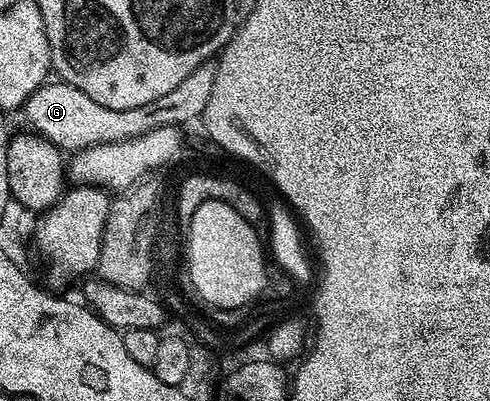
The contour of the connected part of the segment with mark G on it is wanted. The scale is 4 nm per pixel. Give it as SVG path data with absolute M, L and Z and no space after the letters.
M214 60L205 61L195 71L191 71L174 90L157 99L155 103L143 103L143 107L131 107L127 111L111 111L111 107L95 103L91 95L83 95L83 91L79 91L74 85L67 85L57 79L42 85L25 100L23 114L25 113L25 121L29 124L26 126L37 136L46 137L62 151L80 151L96 145L130 141L139 135L147 135L147 131L155 131L158 127L179 127L196 118L198 120L204 114L215 85L216 70Z

